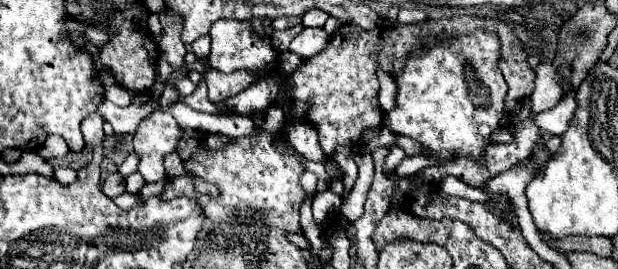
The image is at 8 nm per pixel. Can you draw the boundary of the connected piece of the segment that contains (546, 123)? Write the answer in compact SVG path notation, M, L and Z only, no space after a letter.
M574 95L564 97L556 107L542 111L536 115L536 125L552 135L560 135L564 133L564 129L568 129L568 121L572 119L572 113L576 109L576 101Z

